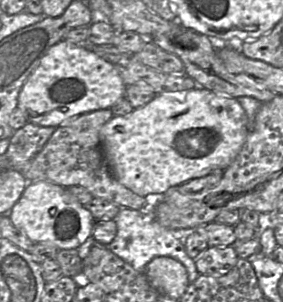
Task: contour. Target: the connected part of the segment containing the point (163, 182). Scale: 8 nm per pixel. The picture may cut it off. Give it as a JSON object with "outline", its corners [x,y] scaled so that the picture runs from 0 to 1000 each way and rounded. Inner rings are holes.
{"outline":[[[693,281],[664,298],[555,311],[530,338],[495,358],[470,361],[463,374],[438,384],[399,384],[360,417],[350,447],[367,526],[403,589],[477,642],[516,652],[576,642],[604,619],[636,616],[678,593],[728,583],[756,563],[799,563],[866,477],[880,434],[873,381],[834,325],[774,315],[756,301],[717,291],[710,281]]]}

